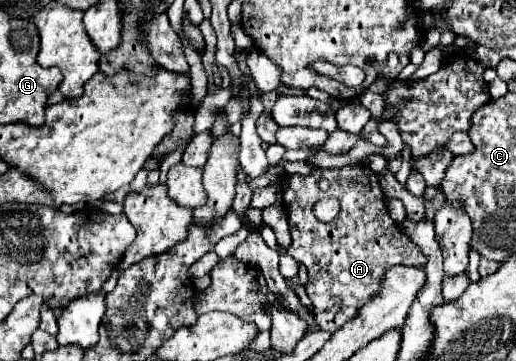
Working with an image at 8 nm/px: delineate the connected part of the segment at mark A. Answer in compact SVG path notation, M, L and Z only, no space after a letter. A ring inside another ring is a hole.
M347 165L343 169L327 169L327 171L315 169L309 177L287 175L287 177L283 177L281 187L283 187L283 195L285 195L285 207L289 207L287 215L289 215L289 227L291 227L291 237L293 237L293 243L289 249L285 249L285 253L307 267L309 281L307 281L305 289L315 307L313 315L315 315L319 329L333 333L339 327L343 327L343 323L347 323L347 319L353 319L359 313L359 309L363 307L363 303L367 303L367 299L371 299L371 295L379 293L381 281L391 267L395 267L395 265L425 267L427 265L427 257L419 251L419 247L415 243L411 243L411 239L407 239L407 235L403 235L401 227L397 227L397 223L389 217L379 179L367 165ZM319 179L329 181L327 191L319 189L319 185L317 185ZM323 197L337 197L339 205L341 205L339 215L331 223L323 223L313 215L315 203Z

